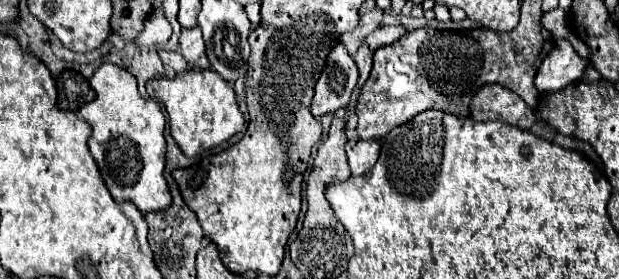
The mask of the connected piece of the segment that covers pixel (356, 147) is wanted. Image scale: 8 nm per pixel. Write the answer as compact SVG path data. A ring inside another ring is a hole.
M351 139L347 141L347 157L349 157L349 167L351 175L363 175L367 173L379 157L379 143L377 141L363 141L363 139Z

